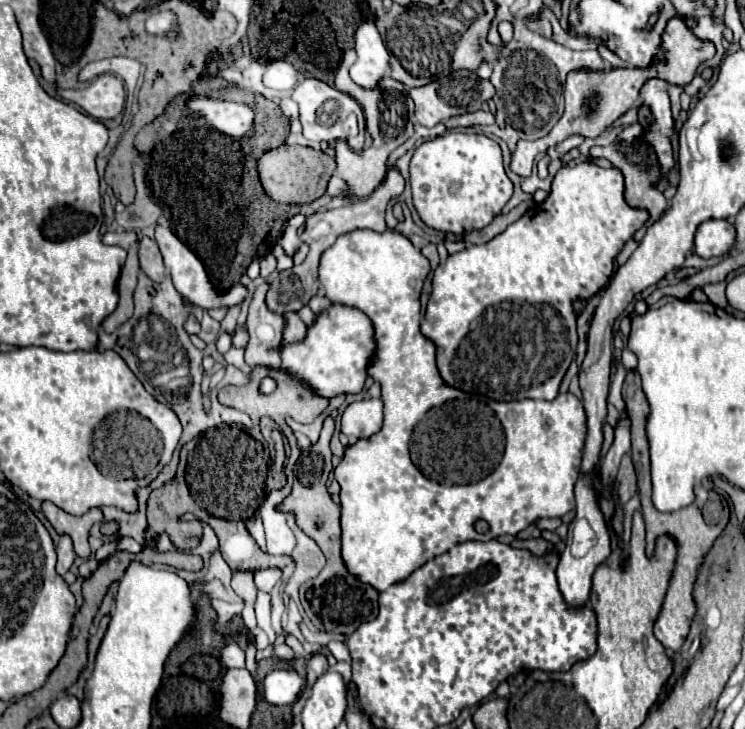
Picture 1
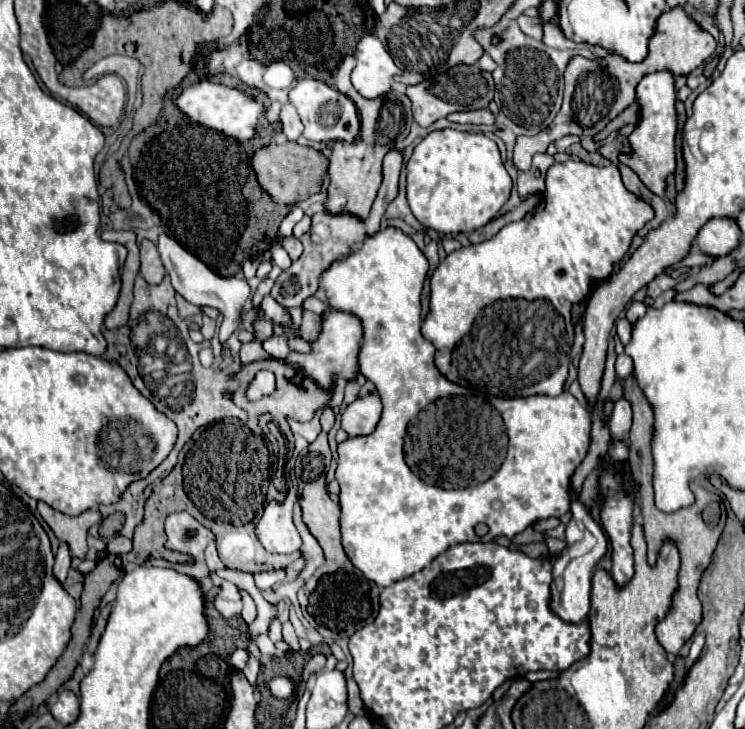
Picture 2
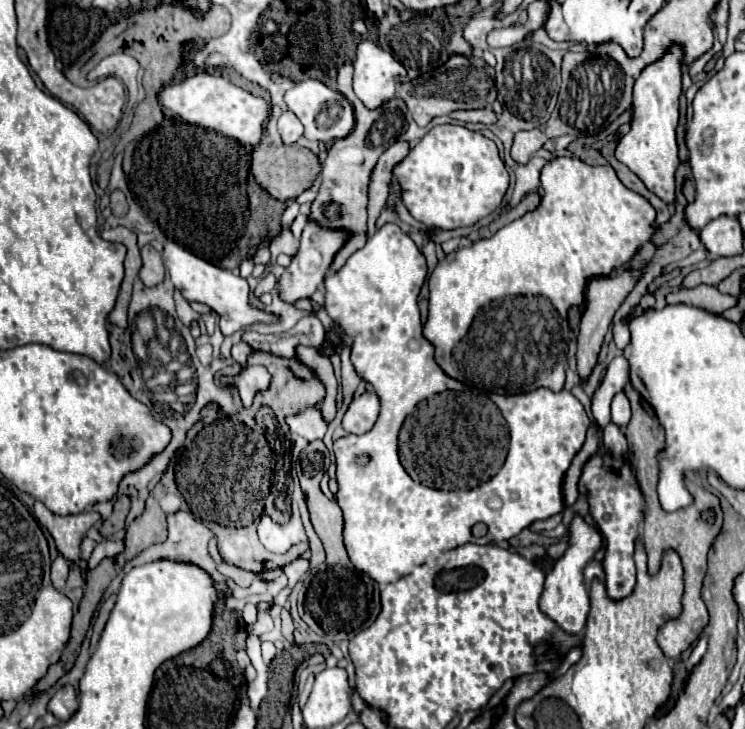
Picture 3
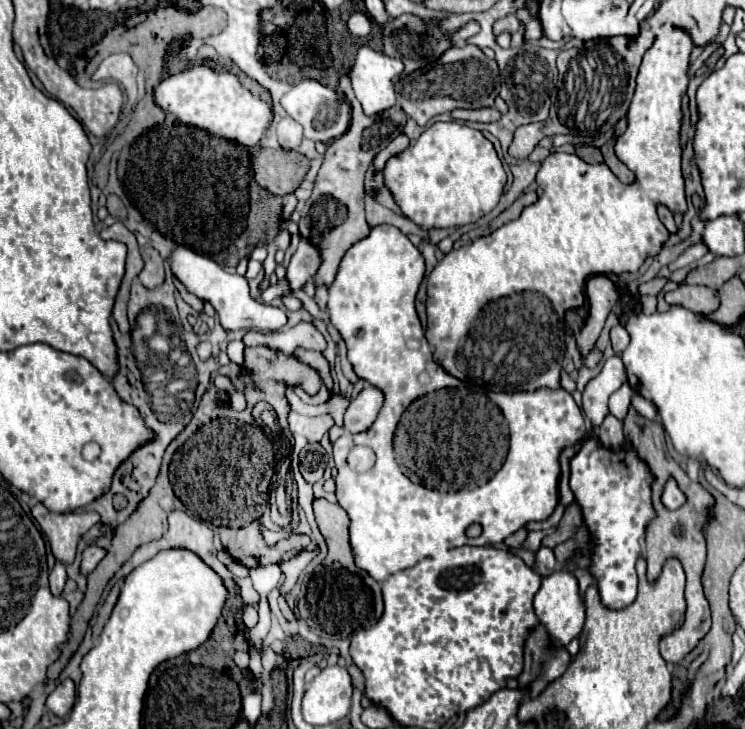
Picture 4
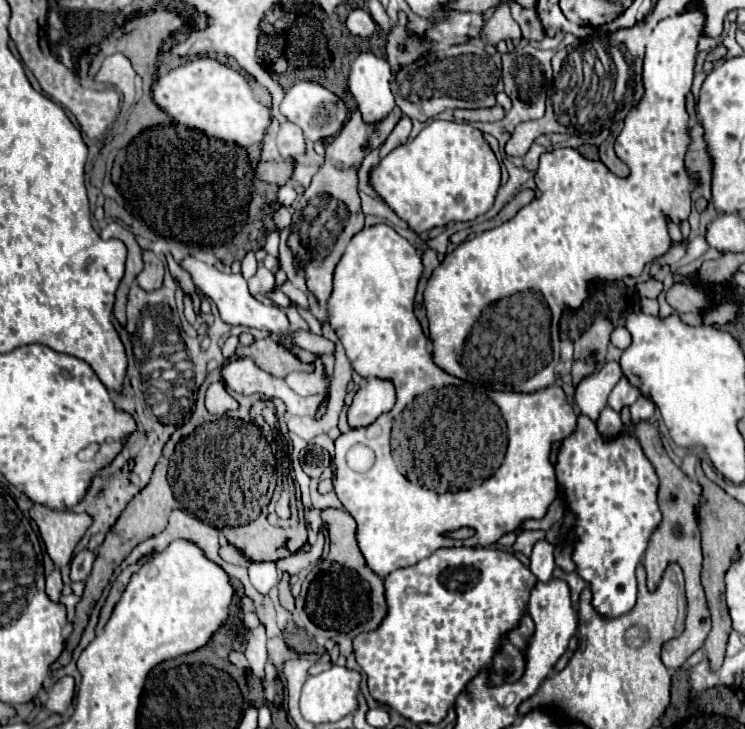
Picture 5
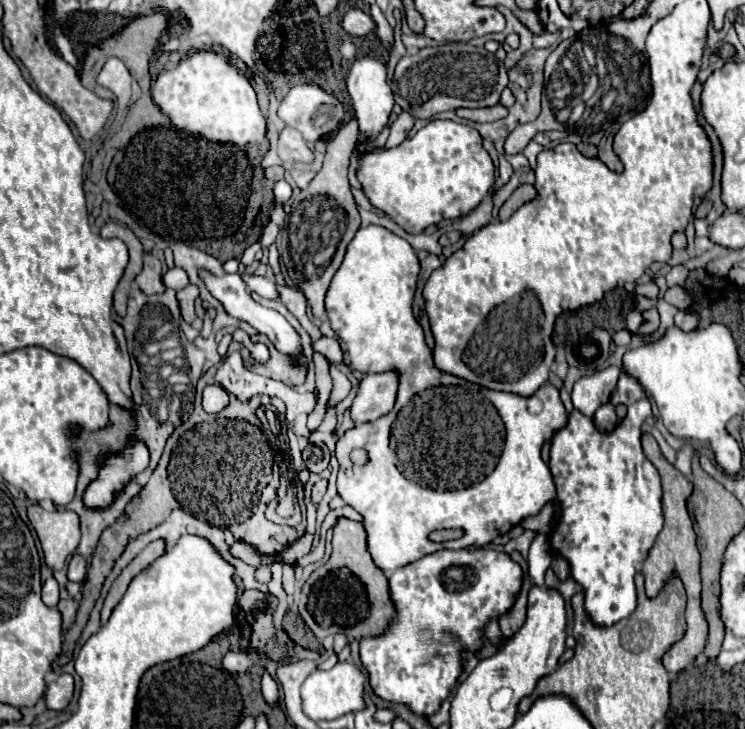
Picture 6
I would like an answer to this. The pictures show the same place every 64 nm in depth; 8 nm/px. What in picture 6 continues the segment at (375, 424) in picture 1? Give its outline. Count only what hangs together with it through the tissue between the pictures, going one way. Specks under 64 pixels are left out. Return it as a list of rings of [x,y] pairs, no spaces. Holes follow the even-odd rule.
[[[396,370],[366,374],[358,386],[358,394],[350,408],[352,420],[360,424],[388,414],[394,408],[398,382],[400,372]]]

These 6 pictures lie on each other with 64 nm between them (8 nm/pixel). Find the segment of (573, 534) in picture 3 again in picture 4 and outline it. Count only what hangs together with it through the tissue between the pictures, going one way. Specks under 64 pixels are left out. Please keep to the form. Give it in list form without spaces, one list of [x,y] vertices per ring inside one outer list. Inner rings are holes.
[[[568,568],[554,572],[552,576],[542,580],[542,586],[534,596],[534,612],[540,624],[546,628],[554,648],[564,648],[572,638],[580,634],[584,624],[584,602],[582,602],[582,596],[578,594],[576,578],[568,574]]]

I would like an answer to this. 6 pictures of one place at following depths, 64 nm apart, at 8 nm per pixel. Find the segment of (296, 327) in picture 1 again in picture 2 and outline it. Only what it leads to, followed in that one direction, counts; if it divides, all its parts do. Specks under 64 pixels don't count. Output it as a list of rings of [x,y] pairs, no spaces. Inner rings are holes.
[[[270,295],[264,297],[261,307],[266,314],[279,324],[288,324],[290,322],[290,317],[286,316],[285,308],[280,306]],[[292,330],[292,332],[288,332],[288,346],[290,346],[290,350],[296,350],[296,352],[310,352],[310,344],[308,342],[304,342],[298,334],[294,334],[296,330]]]

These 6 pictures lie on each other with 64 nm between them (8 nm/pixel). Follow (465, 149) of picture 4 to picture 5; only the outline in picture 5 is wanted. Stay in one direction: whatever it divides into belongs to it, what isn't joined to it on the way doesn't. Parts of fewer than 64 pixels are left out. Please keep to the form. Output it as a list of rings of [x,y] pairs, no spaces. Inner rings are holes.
[[[432,120],[414,140],[394,148],[372,166],[368,182],[410,230],[422,234],[434,226],[468,222],[484,214],[492,206],[500,186],[500,164],[478,128]]]

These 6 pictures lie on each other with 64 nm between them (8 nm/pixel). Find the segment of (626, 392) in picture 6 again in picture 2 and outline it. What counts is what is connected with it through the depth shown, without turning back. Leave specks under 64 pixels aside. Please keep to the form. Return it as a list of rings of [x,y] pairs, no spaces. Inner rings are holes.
[[[620,398],[614,402],[614,412],[610,418],[610,430],[618,440],[628,442],[628,432],[632,424],[632,410],[626,398]]]

